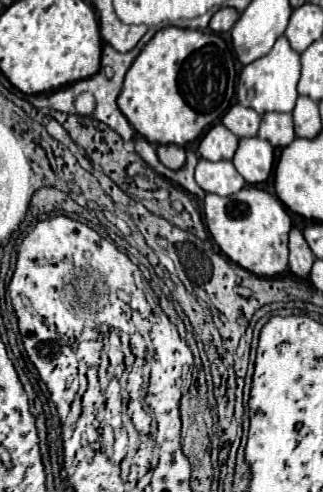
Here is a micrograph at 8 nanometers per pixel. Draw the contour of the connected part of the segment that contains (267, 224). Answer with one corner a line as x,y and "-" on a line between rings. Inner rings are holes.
244,187
240,193
220,197
206,195
204,219
218,249
236,265
258,277
276,277
288,269
288,235
292,221
284,205
268,191
258,187

